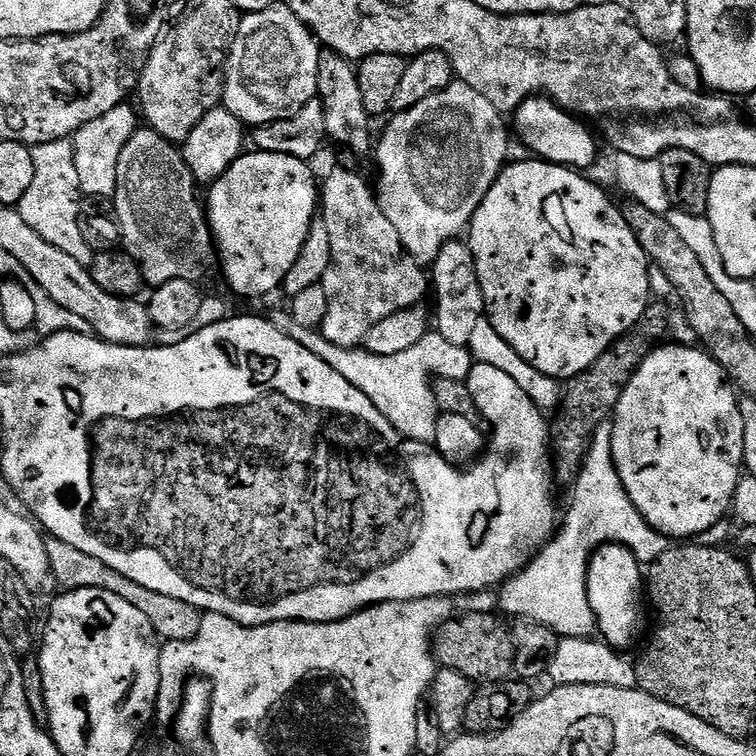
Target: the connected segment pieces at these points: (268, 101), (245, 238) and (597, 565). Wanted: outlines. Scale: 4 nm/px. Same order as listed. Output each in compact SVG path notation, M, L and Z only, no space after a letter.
M273 2L266 10L247 13L241 19L240 29L226 65L226 83L222 97L223 107L230 110L246 126L269 124L284 120L300 112L310 101L318 96L318 64L322 53L311 30L300 21L282 2Z
M249 151L240 155L206 192L206 215L212 228L212 239L219 256L218 264L224 267L228 284L240 296L264 296L283 285L290 266L302 254L306 234L318 216L318 180L312 177L309 165L286 154Z
M603 544L588 563L588 597L596 615L596 627L603 643L615 650L632 648L640 640L646 612L646 580L637 553L621 544Z

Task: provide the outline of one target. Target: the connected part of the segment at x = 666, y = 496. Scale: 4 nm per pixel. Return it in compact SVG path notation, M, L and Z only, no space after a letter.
M667 344L654 348L646 362L642 362L614 410L612 457L618 478L622 478L626 494L630 494L630 502L638 506L638 514L646 518L655 532L676 542L688 542L703 537L700 536L703 532L710 531L724 515L729 515L734 490L742 475L744 427L738 392L718 361L703 347Z

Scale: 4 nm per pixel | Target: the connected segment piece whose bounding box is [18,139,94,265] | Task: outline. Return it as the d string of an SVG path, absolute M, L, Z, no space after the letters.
M71 139L37 144L32 148L32 157L34 182L30 182L30 190L26 190L18 205L26 226L42 234L42 238L50 242L50 246L58 246L58 250L70 254L70 258L91 265L94 253L90 246L86 246L86 238L82 238L82 230L78 226L82 193L78 182L78 166L74 166L74 146Z

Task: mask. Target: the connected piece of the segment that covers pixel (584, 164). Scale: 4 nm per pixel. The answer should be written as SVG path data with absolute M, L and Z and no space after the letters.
M530 98L523 106L516 109L514 119L516 119L515 135L516 132L520 135L521 142L532 151L529 153L533 157L547 160L550 164L563 164L566 168L577 170L588 170L584 168L590 167L595 162L597 137L594 135L593 129L583 119L577 118L571 112L558 107L554 101L547 98Z

